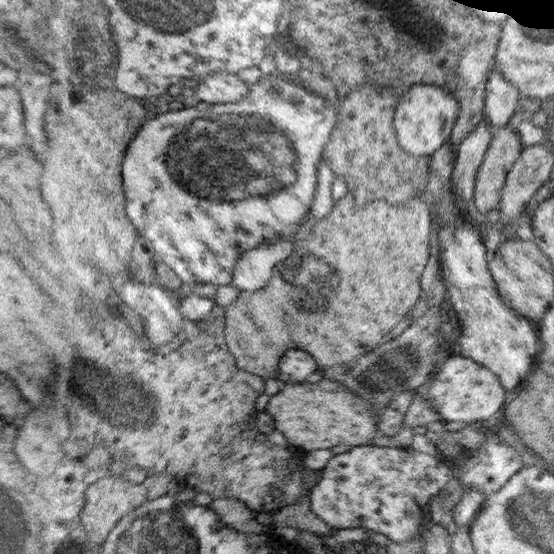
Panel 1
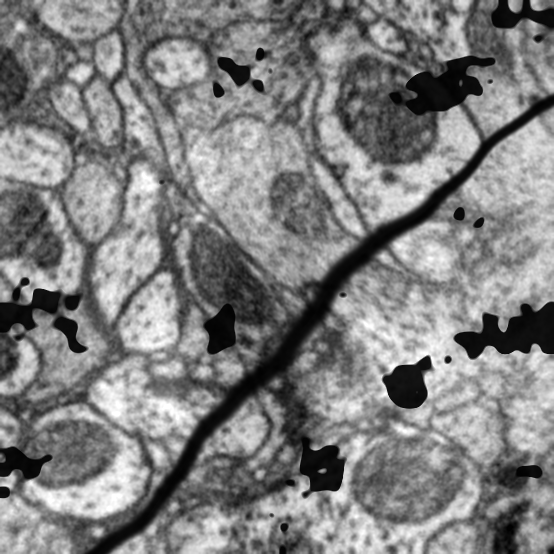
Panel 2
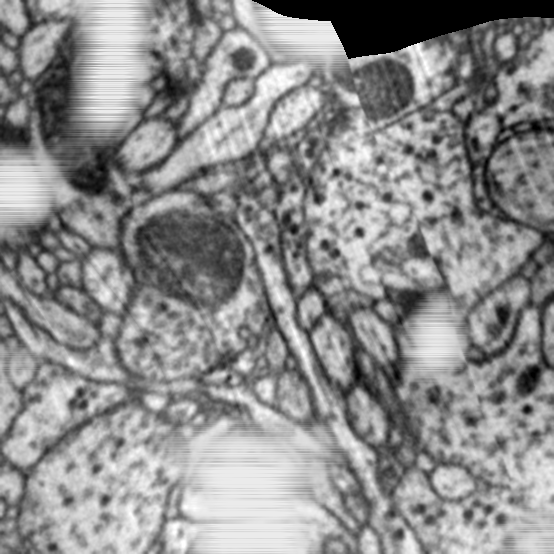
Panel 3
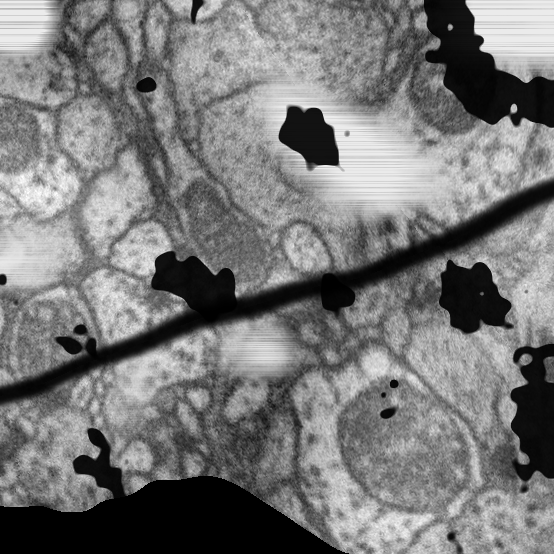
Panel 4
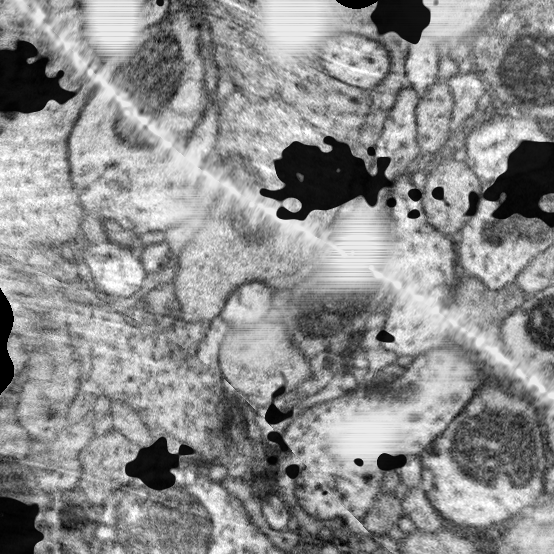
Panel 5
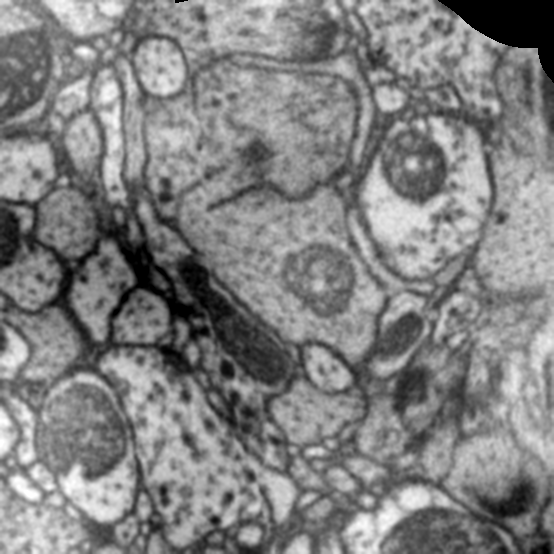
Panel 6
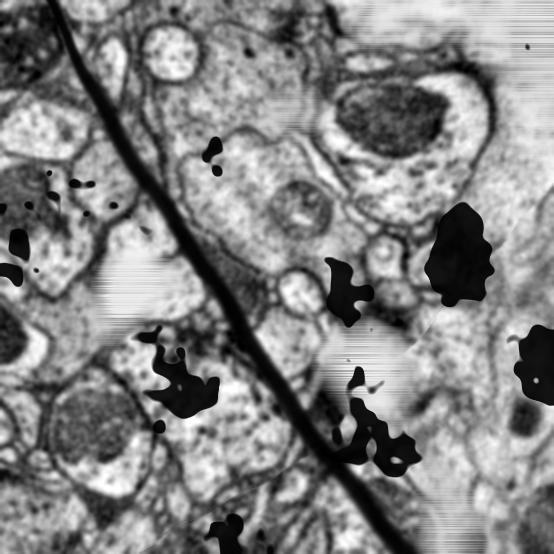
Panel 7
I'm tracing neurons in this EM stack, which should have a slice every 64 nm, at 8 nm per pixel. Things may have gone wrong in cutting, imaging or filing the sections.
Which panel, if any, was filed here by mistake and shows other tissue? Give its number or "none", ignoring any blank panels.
3

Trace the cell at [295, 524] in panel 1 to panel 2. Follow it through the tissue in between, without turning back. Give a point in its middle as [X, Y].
[273, 407]

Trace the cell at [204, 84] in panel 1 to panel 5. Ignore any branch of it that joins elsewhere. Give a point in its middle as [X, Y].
[150, 13]

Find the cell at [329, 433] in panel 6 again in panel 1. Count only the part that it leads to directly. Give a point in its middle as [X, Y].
[320, 415]

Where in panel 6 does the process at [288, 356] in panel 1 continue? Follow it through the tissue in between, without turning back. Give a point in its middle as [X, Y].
[325, 372]

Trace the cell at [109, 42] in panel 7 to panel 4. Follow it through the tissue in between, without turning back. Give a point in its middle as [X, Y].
[127, 8]

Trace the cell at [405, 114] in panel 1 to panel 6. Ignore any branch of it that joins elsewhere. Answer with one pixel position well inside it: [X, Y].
[159, 66]

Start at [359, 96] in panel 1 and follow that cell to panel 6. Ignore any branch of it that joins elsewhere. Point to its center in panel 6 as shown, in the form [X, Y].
[265, 126]

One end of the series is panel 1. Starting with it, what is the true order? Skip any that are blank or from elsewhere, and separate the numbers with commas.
1, 2, 5, 7, 4, 6

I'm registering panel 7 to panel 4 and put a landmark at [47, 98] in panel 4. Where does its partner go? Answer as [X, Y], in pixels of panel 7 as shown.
[59, 154]

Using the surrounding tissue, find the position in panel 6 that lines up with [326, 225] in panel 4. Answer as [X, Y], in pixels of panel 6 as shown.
[349, 347]

